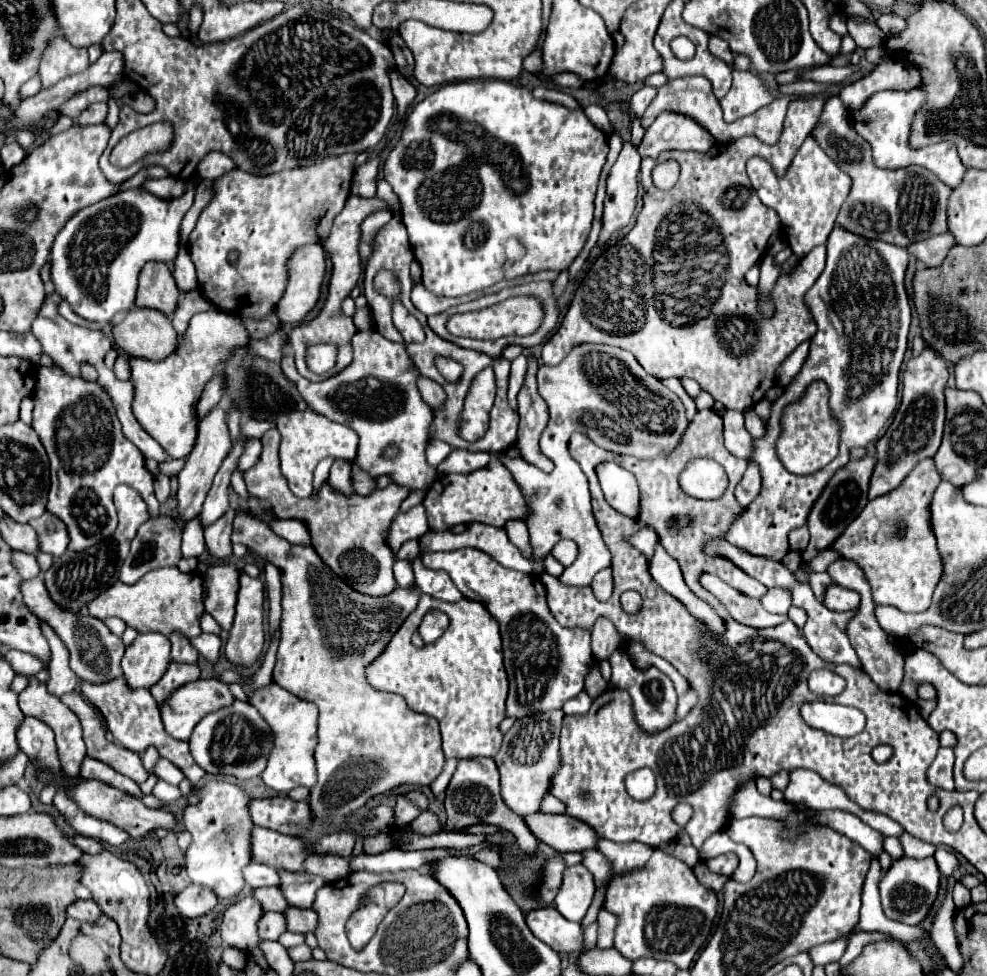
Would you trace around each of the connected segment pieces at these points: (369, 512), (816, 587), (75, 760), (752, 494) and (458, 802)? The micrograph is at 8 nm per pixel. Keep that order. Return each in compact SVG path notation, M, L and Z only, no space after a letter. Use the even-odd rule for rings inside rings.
M276 428L268 430L264 436L262 436L262 454L260 454L260 460L244 472L244 482L246 482L246 488L250 492L250 496L256 496L256 498L262 498L262 500L270 500L272 504L272 512L274 516L278 518L298 518L298 520L304 520L308 524L308 530L310 530L310 536L312 536L312 546L314 550L318 552L318 556L332 568L332 572L336 576L340 576L350 588L354 588L356 592L362 592L364 596L388 596L390 592L394 592L396 588L396 580L394 580L394 574L392 574L392 566L394 566L394 552L390 552L390 548L386 548L386 528L390 528L390 520L394 520L394 516L398 514L398 508L402 504L402 500L410 494L408 488L404 486L398 486L393 483L384 488L384 490L376 490L372 492L370 496L361 496L354 494L354 496L340 496L340 494L334 494L328 484L324 484L318 492L318 498L312 500L312 498L296 498L290 488L288 488L288 482L286 478L282 476L280 472L280 460L278 460L278 446L280 446L280 434Z
M802 562L802 570L808 572L808 584L810 584L812 590L814 590L816 600L822 602L822 592L824 592L824 588L832 582L830 576L828 576L826 572L814 572L814 570L810 570L810 566L808 566L806 562Z
M30 676L30 686L20 692L20 708L26 716L34 716L38 720L44 720L44 724L48 724L52 728L52 732L56 736L56 746L58 746L62 770L66 772L66 776L80 776L80 766L82 766L82 760L86 758L86 746L84 746L84 740L82 740L80 722L74 716L74 712L70 712L70 708L66 708L60 702L60 698L52 696L46 690L46 684L38 682L34 676Z
M748 464L748 470L736 488L738 506L748 506L758 496L758 492L760 492L760 472L756 466Z
M492 758L460 760L458 768L456 768L448 788L446 788L444 804L446 804L446 812L448 812L448 830L460 830L460 828L470 826L470 824L492 824L492 826L498 826L502 830L512 832L520 840L520 848L528 856L538 854L538 840L534 838L534 834L530 834L522 816L510 812L510 808L506 808L506 804L502 804L498 770L496 770L496 764Z

